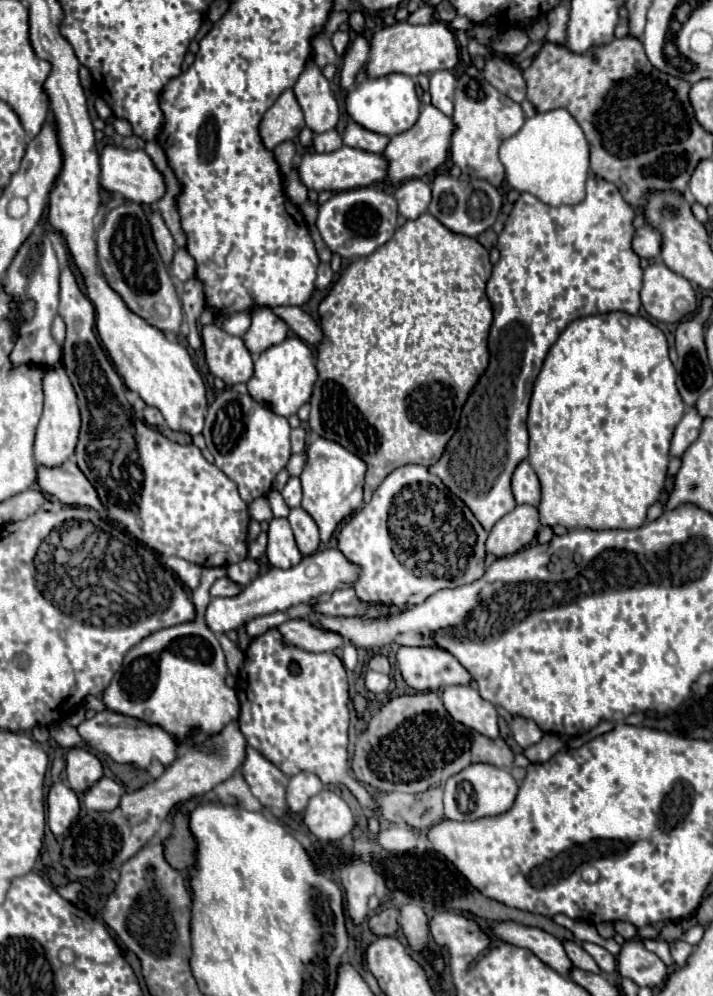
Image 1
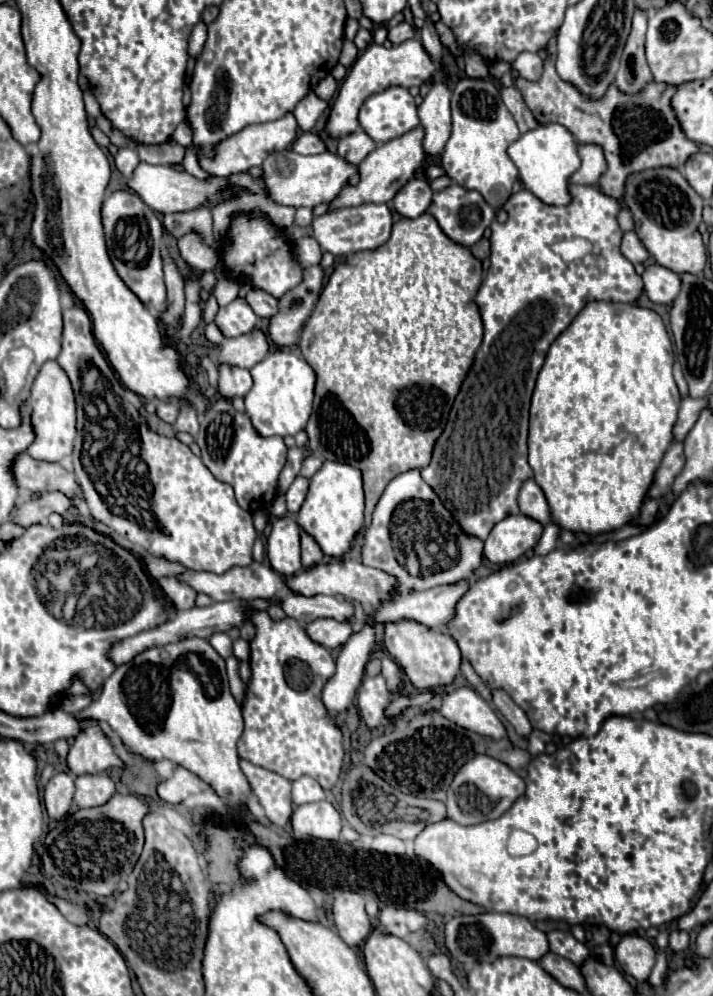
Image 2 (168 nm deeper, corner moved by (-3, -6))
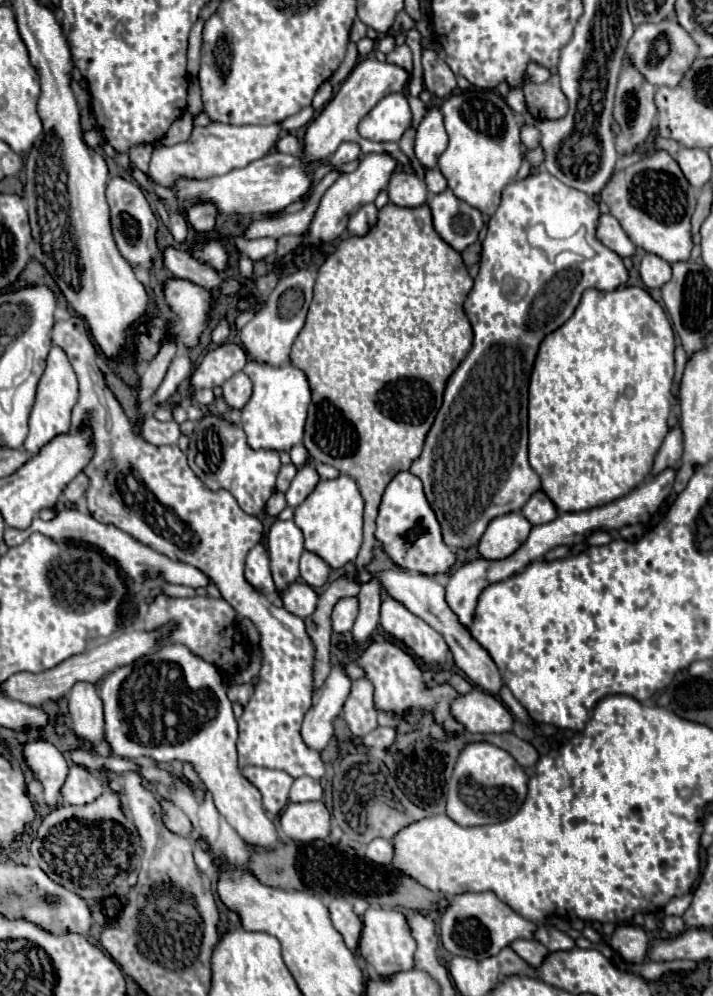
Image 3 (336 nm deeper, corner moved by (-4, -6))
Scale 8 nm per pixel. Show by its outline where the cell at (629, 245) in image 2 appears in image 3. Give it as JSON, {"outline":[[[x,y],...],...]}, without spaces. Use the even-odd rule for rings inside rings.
{"outline":[[[600,215],[600,225],[598,225],[598,237],[604,245],[608,245],[614,253],[620,257],[632,257],[636,253],[636,245],[630,241],[622,225],[618,223],[616,217],[612,215]]]}

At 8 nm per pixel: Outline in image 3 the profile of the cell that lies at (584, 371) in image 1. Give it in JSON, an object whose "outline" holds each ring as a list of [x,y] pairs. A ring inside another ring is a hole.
{"outline":[[[620,287],[616,291],[604,293],[598,289],[588,289],[582,295],[580,305],[576,307],[574,315],[554,333],[550,333],[538,351],[534,371],[530,377],[530,403],[528,403],[528,429],[530,429],[530,465],[538,473],[542,481],[542,491],[550,497],[550,501],[556,505],[562,513],[578,513],[588,511],[594,507],[608,505],[620,497],[624,497],[630,489],[634,489],[650,471],[654,457],[662,445],[662,439],[668,433],[668,415],[672,411],[670,397],[672,397],[672,385],[674,385],[674,331],[672,325],[664,313],[664,309],[640,287]]]}

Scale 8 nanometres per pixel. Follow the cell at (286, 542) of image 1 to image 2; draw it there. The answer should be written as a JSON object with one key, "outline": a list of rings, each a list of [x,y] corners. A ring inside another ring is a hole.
{"outline":[[[291,515],[273,521],[271,535],[266,540],[266,554],[270,566],[279,575],[291,577],[303,571],[299,559],[299,531],[301,529]]]}

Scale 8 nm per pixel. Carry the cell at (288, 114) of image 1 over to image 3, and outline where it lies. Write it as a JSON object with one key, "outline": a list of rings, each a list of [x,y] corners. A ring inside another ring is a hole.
{"outline":[[[210,123],[208,127],[196,127],[190,135],[188,141],[166,147],[154,147],[152,151],[152,161],[150,161],[150,171],[148,175],[164,185],[164,187],[172,187],[172,181],[176,181],[176,177],[216,177],[216,175],[224,175],[232,169],[244,167],[264,155],[268,155],[274,147],[276,141],[282,133],[282,125],[274,123],[268,127],[262,125],[224,125],[224,123]]]}

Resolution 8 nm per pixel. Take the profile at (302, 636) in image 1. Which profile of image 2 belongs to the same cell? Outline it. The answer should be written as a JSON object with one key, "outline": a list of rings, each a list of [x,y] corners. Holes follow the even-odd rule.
{"outline":[[[323,617],[323,619],[315,619],[305,629],[313,641],[321,643],[327,649],[335,649],[349,639],[353,631],[351,627],[353,627],[353,621],[335,621],[335,619]]]}

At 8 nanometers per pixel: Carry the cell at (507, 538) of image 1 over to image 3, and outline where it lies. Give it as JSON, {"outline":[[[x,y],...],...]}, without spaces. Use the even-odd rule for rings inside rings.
{"outline":[[[508,513],[496,517],[484,531],[478,543],[478,551],[484,559],[506,559],[516,549],[520,549],[520,545],[524,545],[530,531],[532,523],[522,513]]]}

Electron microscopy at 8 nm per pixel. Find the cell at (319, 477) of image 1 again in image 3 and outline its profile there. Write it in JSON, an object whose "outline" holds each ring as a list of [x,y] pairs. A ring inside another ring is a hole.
{"outline":[[[340,473],[336,479],[320,479],[316,489],[294,509],[294,523],[304,533],[304,547],[320,555],[332,569],[340,569],[358,557],[362,545],[364,501],[356,481]]]}

